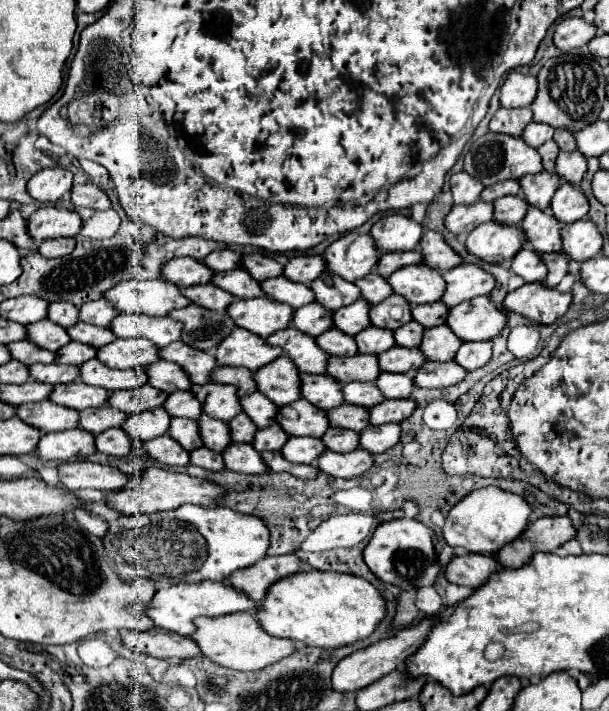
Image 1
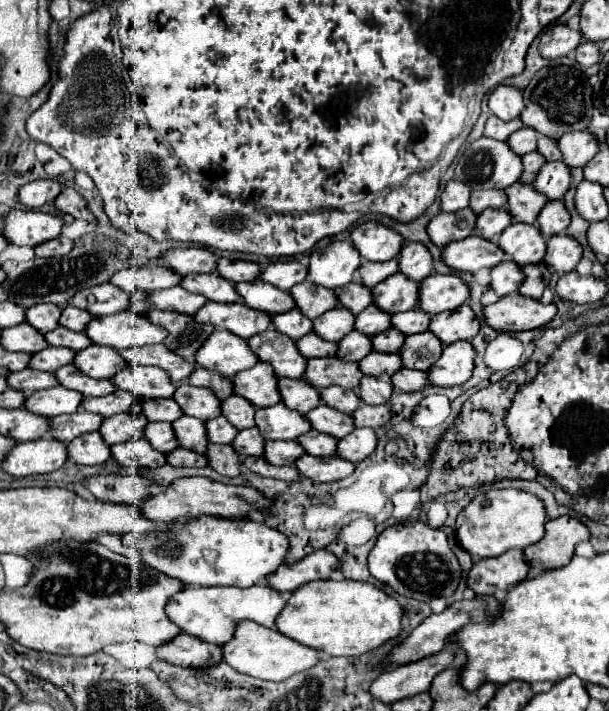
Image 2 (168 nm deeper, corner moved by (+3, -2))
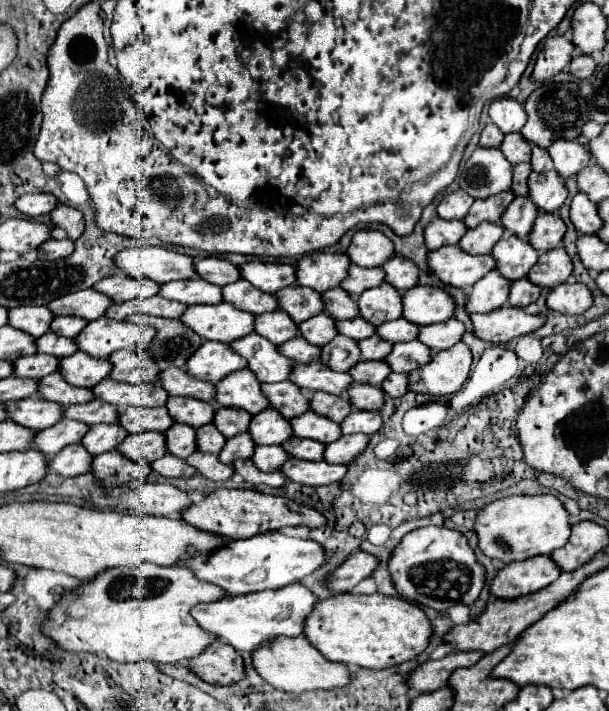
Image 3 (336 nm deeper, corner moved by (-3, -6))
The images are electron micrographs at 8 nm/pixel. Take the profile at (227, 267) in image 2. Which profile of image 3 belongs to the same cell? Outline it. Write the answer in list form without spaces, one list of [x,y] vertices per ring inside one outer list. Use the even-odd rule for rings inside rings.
[[[201,258],[201,260],[197,260],[195,268],[201,278],[205,278],[217,286],[227,286],[231,282],[241,280],[239,268],[221,258]]]

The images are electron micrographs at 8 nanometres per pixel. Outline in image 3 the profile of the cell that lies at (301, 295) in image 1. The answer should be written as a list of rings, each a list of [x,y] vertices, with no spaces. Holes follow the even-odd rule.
[[[239,280],[235,284],[227,284],[223,288],[223,300],[231,302],[235,308],[251,312],[255,316],[279,310],[279,304],[273,298],[273,294],[259,292],[257,288],[253,288],[253,284],[247,284],[247,280]]]

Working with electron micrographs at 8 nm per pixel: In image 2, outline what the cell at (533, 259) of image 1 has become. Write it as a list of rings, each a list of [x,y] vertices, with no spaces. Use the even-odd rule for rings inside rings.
[[[503,260],[491,270],[489,288],[497,296],[507,296],[517,292],[517,284],[521,284],[521,268],[517,268],[517,264],[509,264],[509,260]]]

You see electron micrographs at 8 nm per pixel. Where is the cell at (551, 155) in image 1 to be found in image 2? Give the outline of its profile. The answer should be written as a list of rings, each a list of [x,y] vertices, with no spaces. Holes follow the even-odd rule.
[[[529,152],[527,156],[521,158],[523,162],[523,174],[521,174],[521,182],[525,184],[531,184],[535,174],[539,172],[539,166],[545,162],[545,158],[539,154],[539,152]]]

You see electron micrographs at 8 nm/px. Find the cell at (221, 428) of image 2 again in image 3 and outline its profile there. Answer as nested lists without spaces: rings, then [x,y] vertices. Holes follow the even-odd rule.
[[[205,424],[205,426],[197,428],[197,448],[201,452],[219,454],[219,448],[223,448],[225,442],[227,442],[227,438],[215,428],[215,424]]]

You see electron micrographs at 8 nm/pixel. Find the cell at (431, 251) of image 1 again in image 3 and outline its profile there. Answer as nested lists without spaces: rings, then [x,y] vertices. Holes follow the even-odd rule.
[[[393,256],[381,268],[385,270],[385,280],[401,292],[407,288],[413,288],[417,284],[419,268],[415,268],[415,264],[411,264],[411,260],[403,260],[403,256]]]

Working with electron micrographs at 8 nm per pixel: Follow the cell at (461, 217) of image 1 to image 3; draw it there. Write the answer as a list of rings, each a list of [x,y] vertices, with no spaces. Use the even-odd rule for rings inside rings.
[[[435,218],[425,228],[425,244],[429,250],[439,250],[441,246],[447,246],[447,244],[459,244],[465,232],[467,232],[467,226],[463,224],[463,220]]]

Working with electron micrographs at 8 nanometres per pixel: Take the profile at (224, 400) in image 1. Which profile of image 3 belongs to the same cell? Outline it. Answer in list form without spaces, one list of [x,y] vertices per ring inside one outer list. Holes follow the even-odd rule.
[[[171,396],[171,400],[167,400],[167,408],[175,422],[183,422],[193,428],[201,428],[203,424],[213,422],[215,416],[213,404],[207,404],[203,400],[191,400],[185,396]]]

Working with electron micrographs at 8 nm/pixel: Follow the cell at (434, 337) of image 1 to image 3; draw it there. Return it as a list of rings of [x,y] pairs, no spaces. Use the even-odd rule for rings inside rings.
[[[411,340],[411,342],[403,342],[403,344],[395,344],[393,352],[385,358],[385,362],[391,366],[393,372],[413,372],[415,366],[419,364],[427,364],[427,360],[431,360],[433,352],[419,340]]]

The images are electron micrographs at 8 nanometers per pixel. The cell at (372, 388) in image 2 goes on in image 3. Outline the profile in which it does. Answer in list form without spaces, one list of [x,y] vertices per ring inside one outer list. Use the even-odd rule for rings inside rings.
[[[351,384],[347,396],[359,410],[379,410],[383,408],[385,400],[385,392],[381,388],[375,388],[373,384]]]

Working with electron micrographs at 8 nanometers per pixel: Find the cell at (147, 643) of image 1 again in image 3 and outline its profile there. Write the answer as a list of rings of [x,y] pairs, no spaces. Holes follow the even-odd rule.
[[[215,640],[215,644],[207,646],[203,654],[189,660],[191,672],[195,672],[201,680],[209,684],[233,684],[241,680],[243,674],[243,658],[235,648]]]

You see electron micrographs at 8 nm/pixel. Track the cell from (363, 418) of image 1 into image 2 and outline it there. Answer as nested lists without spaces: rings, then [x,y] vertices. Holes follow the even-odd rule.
[[[319,404],[311,412],[307,412],[305,418],[309,420],[309,424],[311,424],[313,430],[323,432],[323,434],[329,434],[333,438],[347,436],[355,428],[353,426],[353,418],[349,414],[337,412],[335,408],[329,408],[325,404]]]

